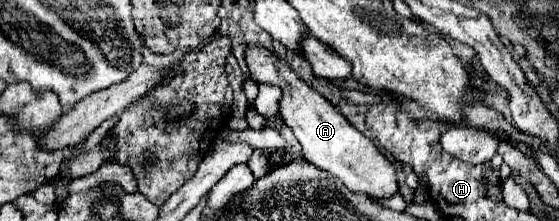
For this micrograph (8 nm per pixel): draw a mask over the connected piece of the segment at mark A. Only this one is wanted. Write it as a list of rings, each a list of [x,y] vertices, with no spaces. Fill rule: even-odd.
[[[249,47],[247,63],[249,63],[253,81],[267,83],[267,85],[279,85],[283,89],[285,95],[279,103],[281,105],[279,115],[283,117],[287,127],[295,133],[297,141],[303,147],[303,157],[309,163],[317,165],[319,169],[343,181],[343,185],[347,185],[353,193],[363,193],[375,201],[389,199],[395,193],[399,193],[397,171],[393,163],[379,151],[379,147],[369,137],[357,131],[343,117],[343,113],[333,107],[331,101],[327,101],[321,93],[309,87],[303,79],[299,79],[285,61],[271,57],[269,51],[263,47]]]

